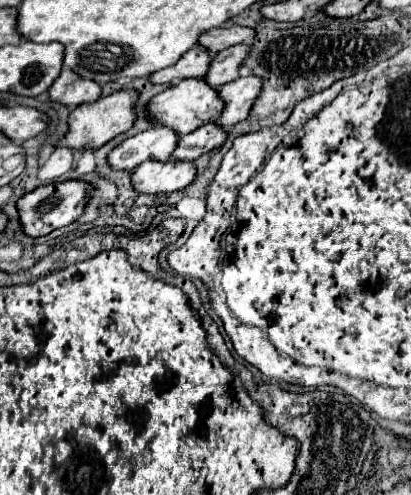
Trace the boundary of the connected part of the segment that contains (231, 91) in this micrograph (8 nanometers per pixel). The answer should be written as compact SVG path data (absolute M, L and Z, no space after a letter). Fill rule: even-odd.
M246 76L236 78L234 82L228 82L220 88L220 96L226 98L226 110L222 112L222 118L218 124L222 124L226 130L230 130L234 124L246 120L250 116L250 110L256 102L256 98L262 92L262 78L260 76Z

